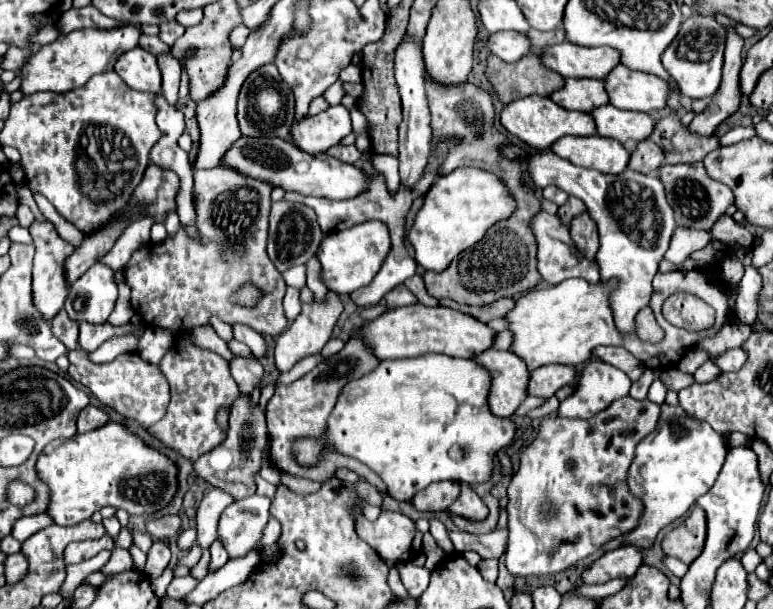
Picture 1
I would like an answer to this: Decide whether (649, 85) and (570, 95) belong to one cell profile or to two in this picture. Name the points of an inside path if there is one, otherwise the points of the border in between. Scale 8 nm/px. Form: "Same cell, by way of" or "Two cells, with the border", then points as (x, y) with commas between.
Two cells, with the border (604, 80), (606, 91), (609, 93), (610, 103)

